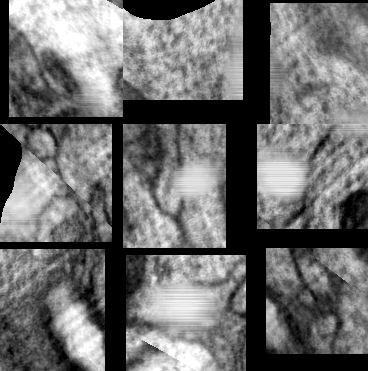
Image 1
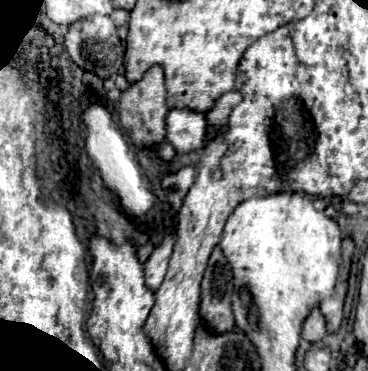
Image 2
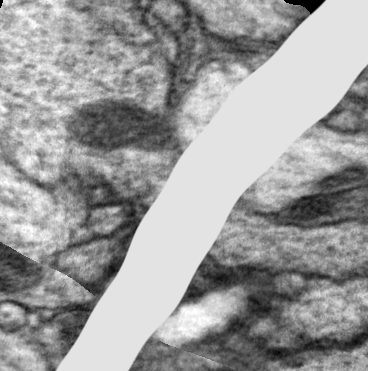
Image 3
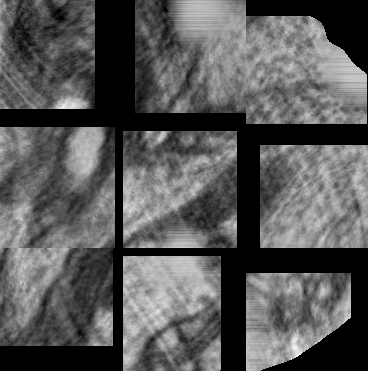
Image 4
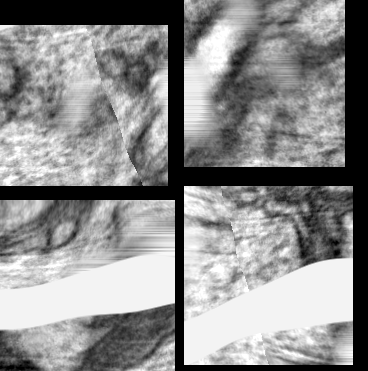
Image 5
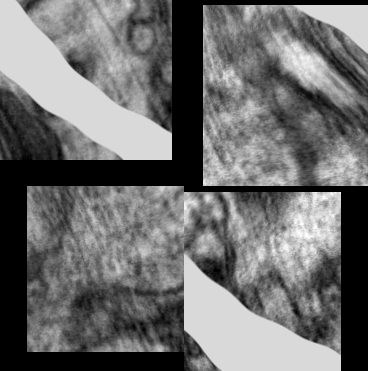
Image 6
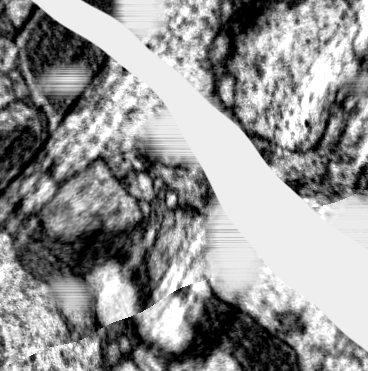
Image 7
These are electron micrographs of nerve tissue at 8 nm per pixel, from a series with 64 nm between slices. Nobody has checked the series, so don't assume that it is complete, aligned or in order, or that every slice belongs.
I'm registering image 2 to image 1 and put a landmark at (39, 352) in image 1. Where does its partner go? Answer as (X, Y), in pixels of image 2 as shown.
(67, 133)

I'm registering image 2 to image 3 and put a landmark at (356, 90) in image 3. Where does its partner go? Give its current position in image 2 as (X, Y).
(346, 352)

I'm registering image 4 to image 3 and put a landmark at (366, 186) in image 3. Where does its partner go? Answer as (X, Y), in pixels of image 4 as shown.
(90, 306)

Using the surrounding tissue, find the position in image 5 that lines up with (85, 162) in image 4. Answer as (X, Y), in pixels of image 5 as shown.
(209, 49)

